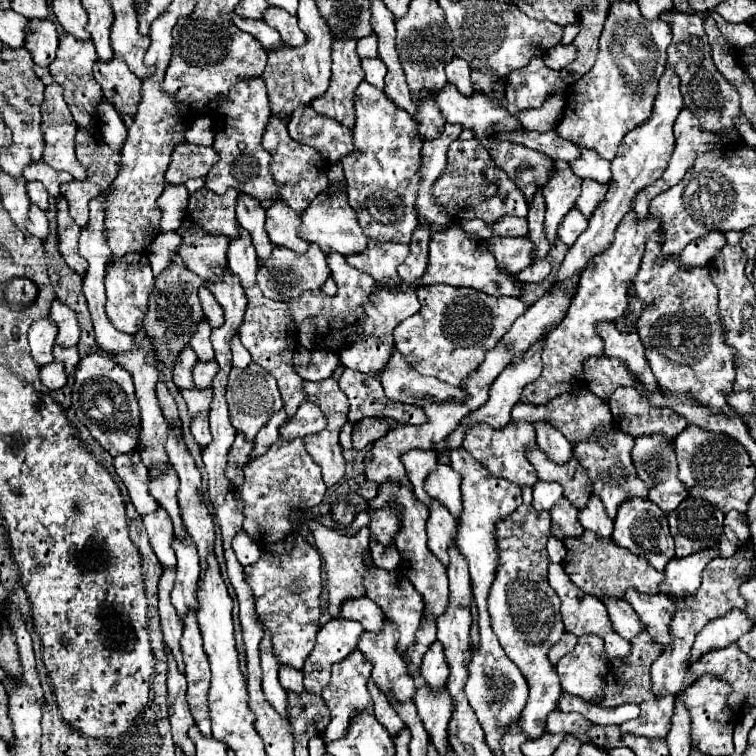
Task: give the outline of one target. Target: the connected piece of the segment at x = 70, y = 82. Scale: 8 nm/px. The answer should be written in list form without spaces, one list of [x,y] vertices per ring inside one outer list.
[[[61,33],[59,39],[59,49],[57,49],[57,57],[55,61],[49,65],[49,71],[55,79],[55,83],[65,87],[65,101],[69,105],[69,111],[75,117],[77,127],[95,127],[99,125],[99,103],[103,99],[103,91],[99,87],[99,83],[93,79],[93,65],[97,63],[97,53],[93,47],[93,41],[77,41],[67,33]]]

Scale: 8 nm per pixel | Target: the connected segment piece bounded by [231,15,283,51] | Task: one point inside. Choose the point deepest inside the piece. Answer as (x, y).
(261, 31)

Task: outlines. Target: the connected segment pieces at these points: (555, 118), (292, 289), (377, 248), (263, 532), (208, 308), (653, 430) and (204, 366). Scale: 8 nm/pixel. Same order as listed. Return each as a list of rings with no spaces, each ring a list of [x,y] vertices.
[[[549,97],[543,107],[523,111],[523,113],[519,113],[515,117],[519,119],[519,123],[527,131],[551,131],[561,121],[563,107],[565,107],[565,103],[563,103],[561,97]]]
[[[311,245],[305,253],[295,253],[285,247],[273,247],[269,261],[265,261],[263,267],[259,267],[257,271],[257,283],[261,291],[265,293],[265,297],[275,301],[281,301],[283,297],[293,297],[293,295],[297,297],[305,289],[317,291],[329,277],[331,277],[331,271],[327,265],[327,257],[317,245]]]
[[[369,241],[367,249],[361,255],[349,255],[347,263],[359,271],[369,273],[377,283],[391,281],[393,285],[401,283],[401,277],[397,275],[397,267],[405,261],[409,255],[409,247],[401,243],[377,243]]]
[[[277,439],[273,447],[261,457],[255,457],[245,465],[245,483],[239,489],[243,501],[243,531],[255,541],[259,547],[261,543],[271,544],[283,541],[287,535],[293,533],[289,523],[293,509],[315,507],[323,501],[325,483],[321,477],[321,469],[305,451],[303,439],[283,441]]]
[[[205,285],[199,291],[199,299],[201,299],[203,313],[205,313],[205,319],[209,321],[209,325],[213,329],[219,327],[219,325],[223,325],[223,309],[221,309],[221,305],[217,303],[217,299],[213,297],[213,293]]]
[[[619,387],[609,399],[609,407],[619,429],[635,439],[641,435],[661,435],[665,441],[673,441],[687,427],[681,415],[669,407],[653,407],[635,387]]]
[[[197,361],[195,369],[193,369],[193,381],[195,381],[195,387],[211,387],[215,375],[219,371],[219,365],[217,361],[209,361],[209,363],[203,363],[203,361]]]

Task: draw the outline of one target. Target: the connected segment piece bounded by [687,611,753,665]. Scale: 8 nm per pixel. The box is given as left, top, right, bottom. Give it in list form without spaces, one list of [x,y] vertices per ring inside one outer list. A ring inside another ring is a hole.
[[[731,611],[721,619],[709,621],[709,625],[697,633],[687,665],[693,665],[697,659],[701,659],[701,655],[709,651],[717,651],[735,643],[751,627],[753,627],[753,621],[743,611]]]

